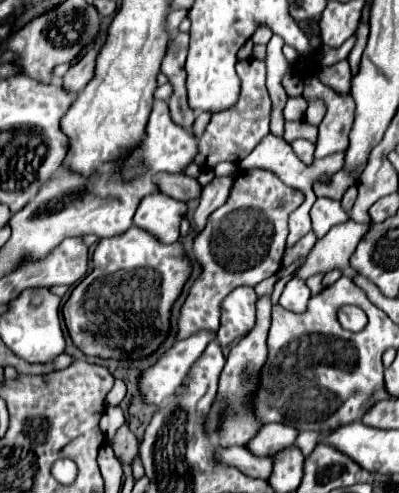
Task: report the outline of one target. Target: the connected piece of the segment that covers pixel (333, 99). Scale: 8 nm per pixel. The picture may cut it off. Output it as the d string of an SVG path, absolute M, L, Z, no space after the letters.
M316 76L306 80L304 82L304 98L308 102L312 102L314 98L322 98L326 100L328 104L328 112L324 116L324 120L320 122L320 134L318 134L318 144L316 144L316 152L314 156L316 158L324 158L324 156L330 156L334 152L340 152L340 150L346 150L348 148L348 134L350 134L350 128L352 128L352 122L354 122L354 100L350 94L338 94L336 90L324 86Z

